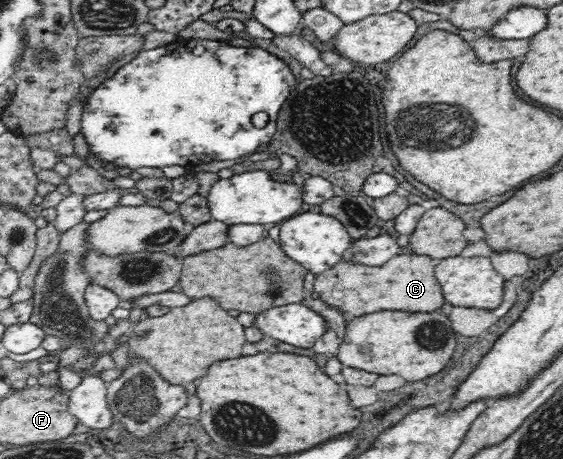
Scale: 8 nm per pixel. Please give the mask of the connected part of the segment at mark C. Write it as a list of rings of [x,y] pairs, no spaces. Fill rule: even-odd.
[[[401,254],[378,267],[338,262],[334,267],[318,274],[313,289],[320,293],[320,299],[324,303],[335,305],[348,317],[358,317],[374,311],[434,313],[446,301],[440,282],[435,277],[432,260],[430,256]]]

